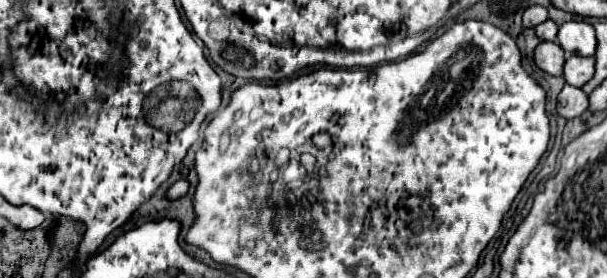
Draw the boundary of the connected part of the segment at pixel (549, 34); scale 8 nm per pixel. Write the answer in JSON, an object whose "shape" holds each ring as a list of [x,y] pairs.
{"shape":[[[547,19],[547,21],[543,21],[543,25],[537,25],[537,27],[535,27],[535,33],[537,33],[537,37],[543,39],[543,41],[555,41],[557,25],[555,25],[551,19]]]}

